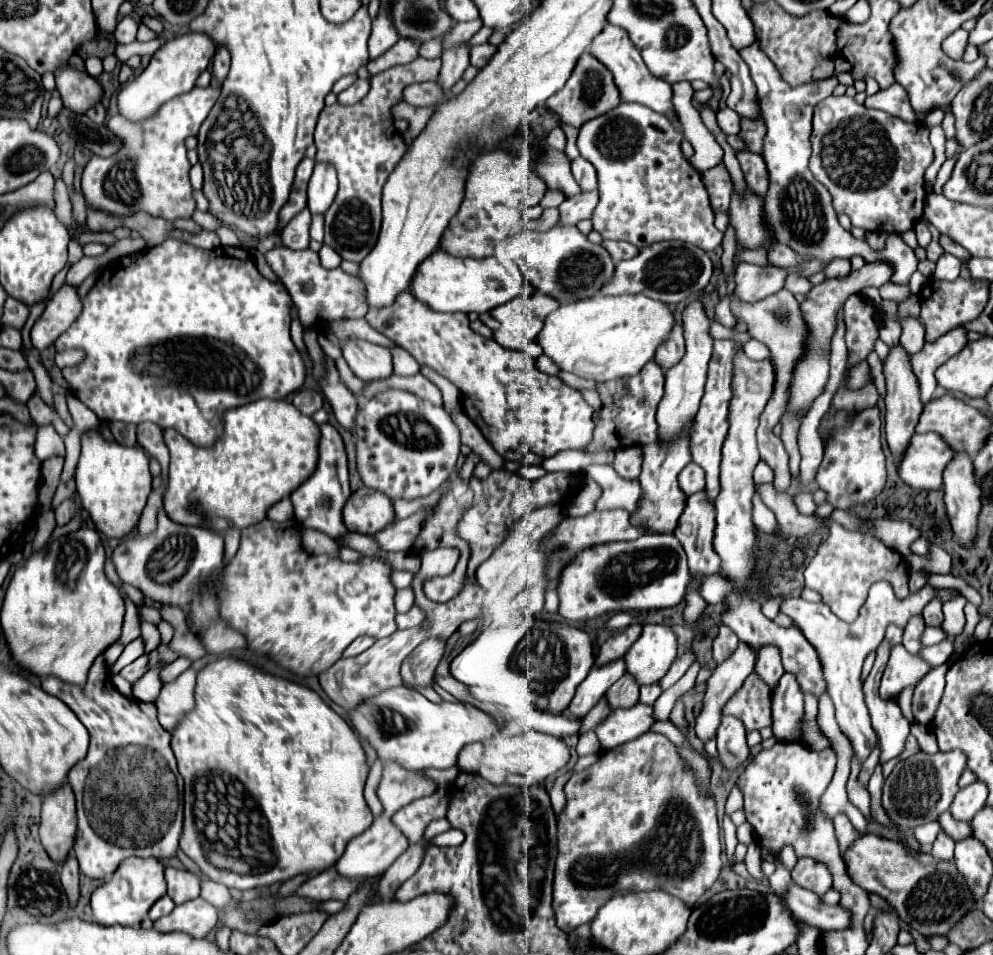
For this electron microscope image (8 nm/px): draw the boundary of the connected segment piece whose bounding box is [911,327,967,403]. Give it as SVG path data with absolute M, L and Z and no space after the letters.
M957 327L947 335L943 335L941 339L925 343L925 347L911 357L911 369L919 381L923 403L931 401L931 397L935 397L937 393L937 383L935 383L937 367L941 367L945 361L957 355L965 347L965 343L967 343L965 329Z

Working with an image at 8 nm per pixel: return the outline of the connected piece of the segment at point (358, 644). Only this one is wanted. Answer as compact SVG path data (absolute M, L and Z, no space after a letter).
M359 637L359 639L355 639L355 641L343 651L343 657L355 657L355 655L367 651L373 643L375 643L373 637Z

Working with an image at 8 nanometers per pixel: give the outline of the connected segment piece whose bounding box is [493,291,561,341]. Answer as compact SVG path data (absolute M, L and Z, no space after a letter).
M539 291L531 295L517 297L501 307L493 309L493 317L507 329L511 335L521 337L525 341L535 341L537 333L543 327L545 317L555 311L561 303L551 299L551 295L543 295Z

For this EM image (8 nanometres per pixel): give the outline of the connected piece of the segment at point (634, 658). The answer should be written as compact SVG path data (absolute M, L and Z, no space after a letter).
M645 625L641 637L627 651L627 673L639 687L655 685L669 671L677 655L677 639L667 625Z

